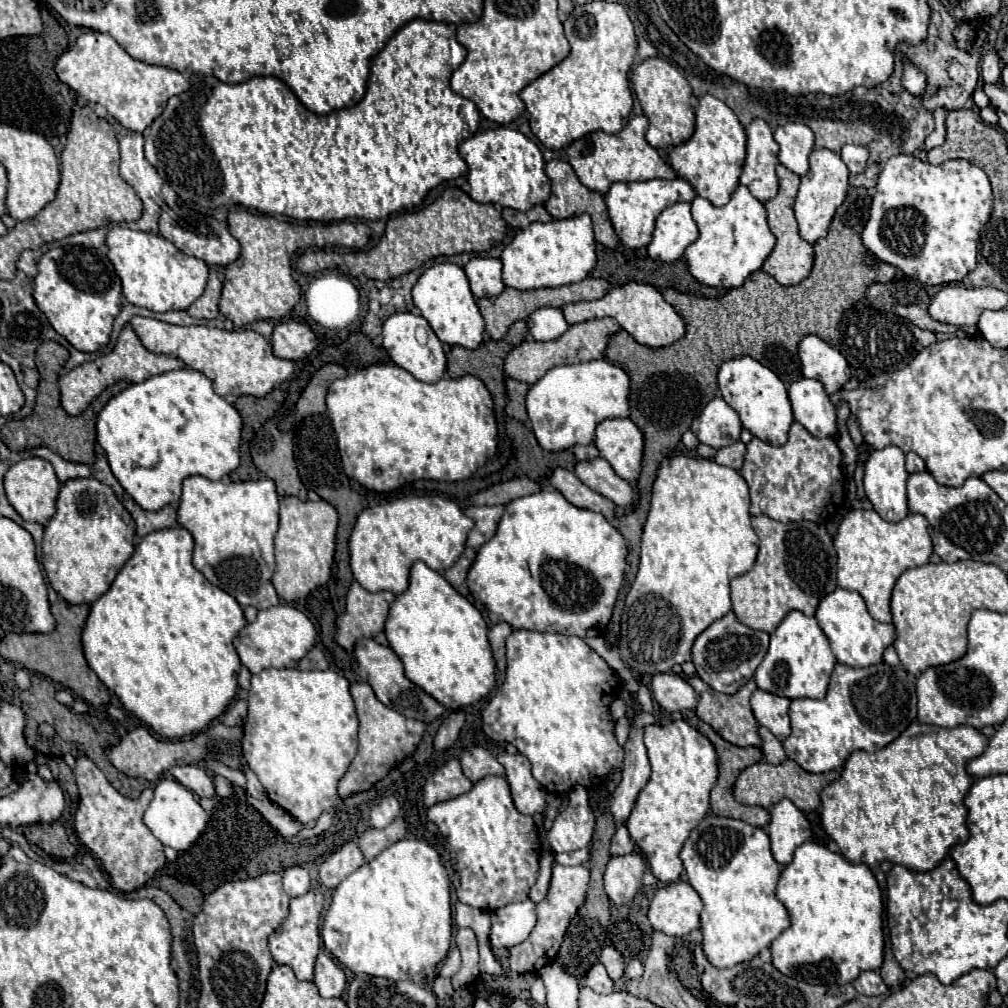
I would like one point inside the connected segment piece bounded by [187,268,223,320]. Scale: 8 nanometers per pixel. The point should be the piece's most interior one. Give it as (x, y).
(207, 306)

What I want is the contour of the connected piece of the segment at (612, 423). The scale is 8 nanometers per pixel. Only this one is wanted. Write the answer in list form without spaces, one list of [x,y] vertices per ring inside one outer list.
[[[609,418],[597,426],[595,446],[617,476],[635,482],[641,474],[643,432],[629,418]]]

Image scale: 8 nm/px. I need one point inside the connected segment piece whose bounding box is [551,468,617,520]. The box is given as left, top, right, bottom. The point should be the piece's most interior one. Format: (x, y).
(566, 482)

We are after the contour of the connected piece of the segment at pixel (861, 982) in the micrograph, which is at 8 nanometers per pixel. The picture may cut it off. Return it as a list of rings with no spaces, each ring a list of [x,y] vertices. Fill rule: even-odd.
[[[861,972],[859,978],[853,982],[853,986],[859,994],[865,996],[881,996],[889,990],[877,972]]]

